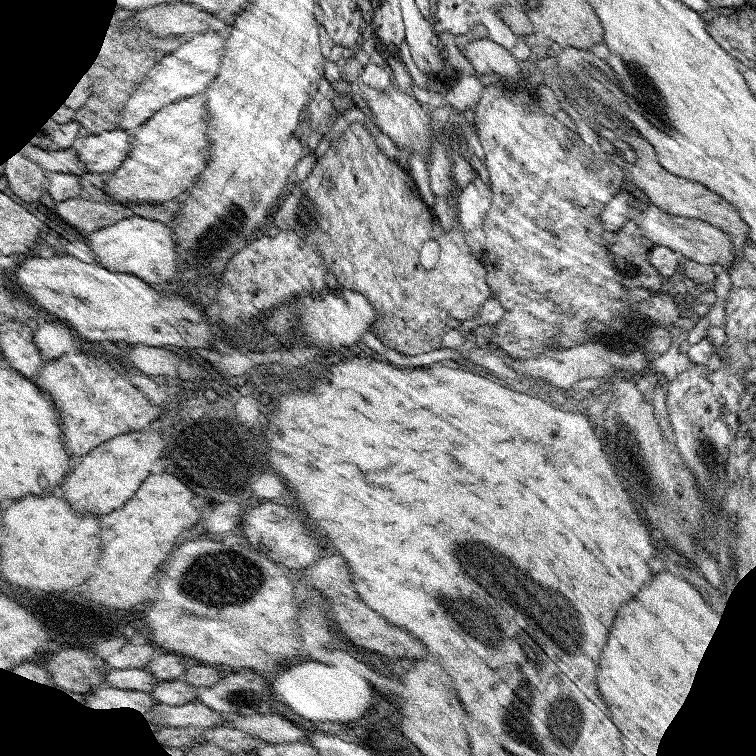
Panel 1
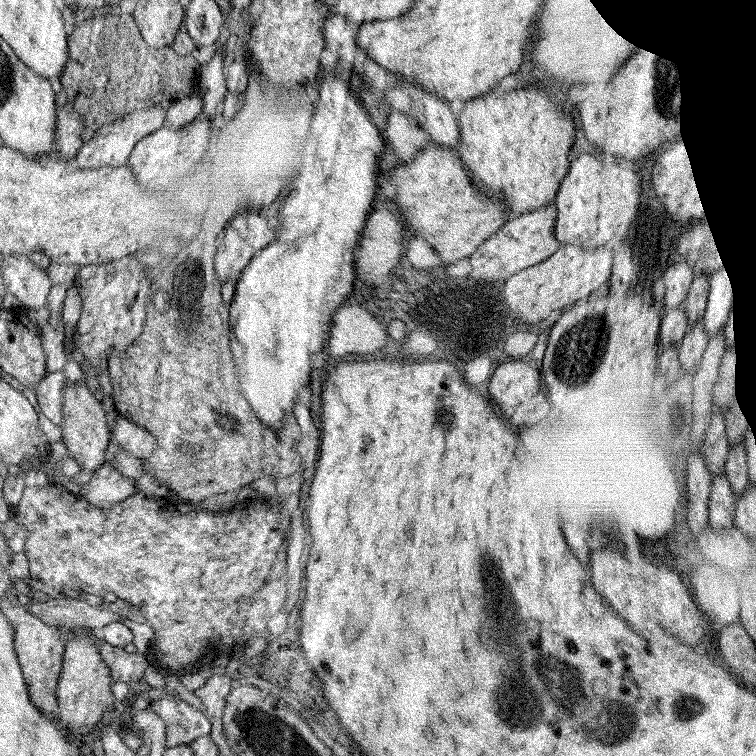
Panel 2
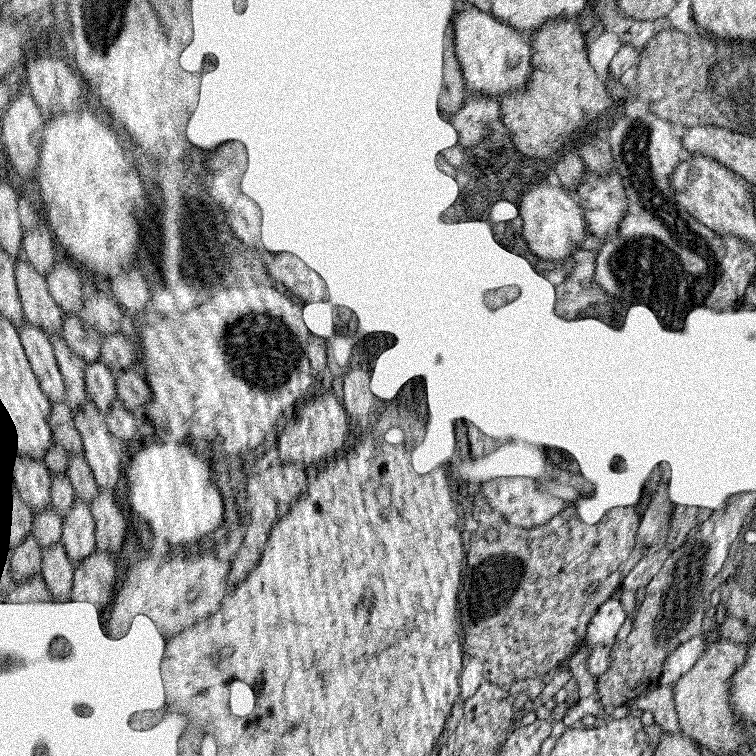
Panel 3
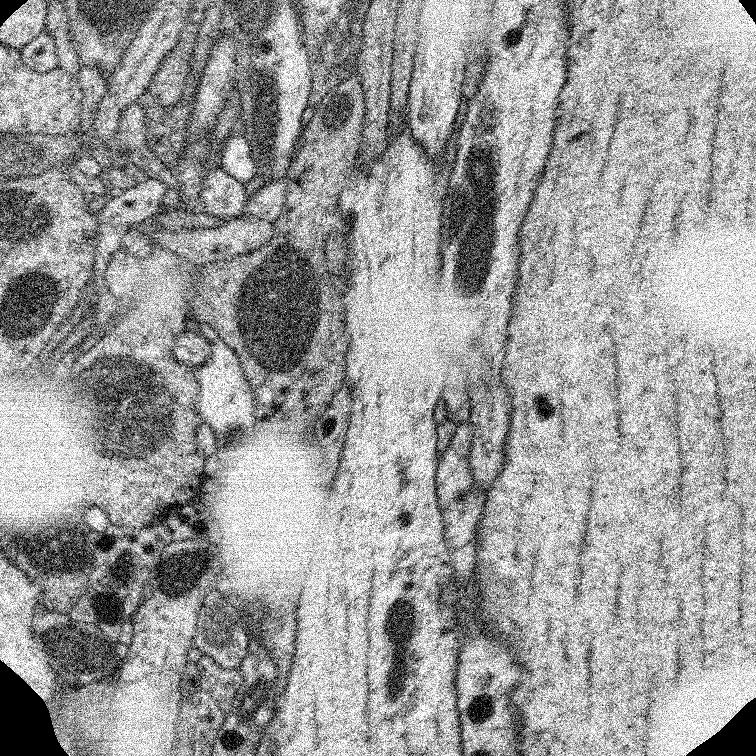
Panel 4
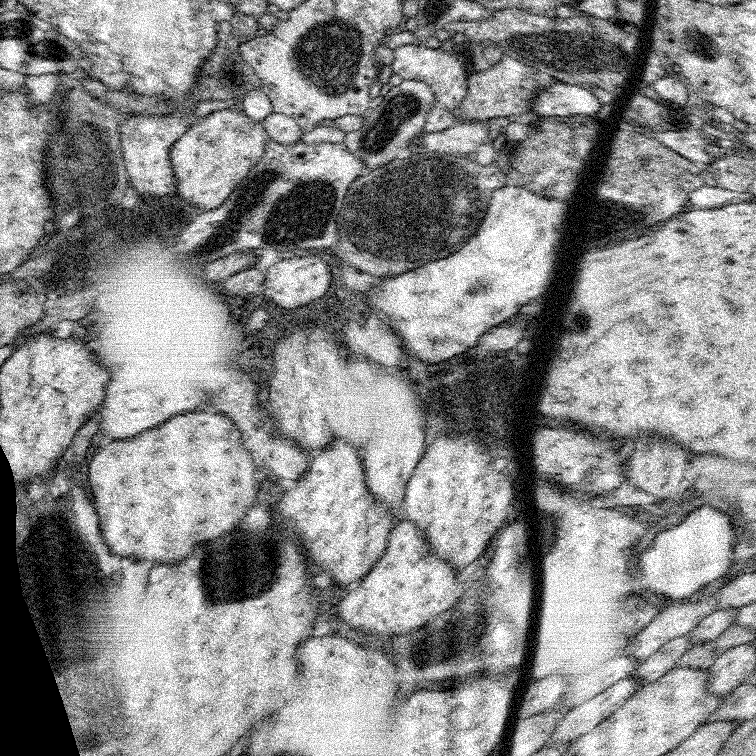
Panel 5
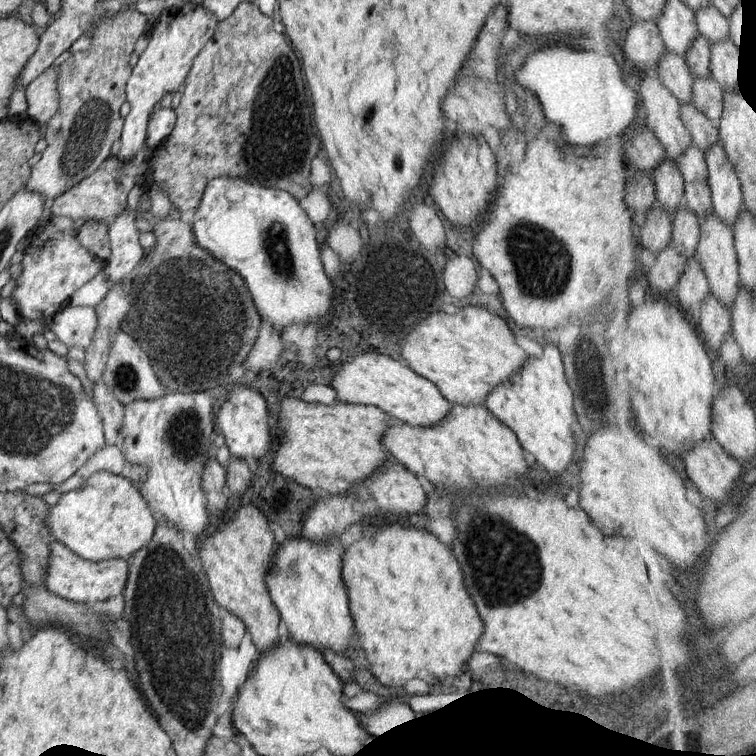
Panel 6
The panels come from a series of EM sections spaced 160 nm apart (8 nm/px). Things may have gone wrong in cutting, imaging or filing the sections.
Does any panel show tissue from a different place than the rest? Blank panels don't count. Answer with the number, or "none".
4

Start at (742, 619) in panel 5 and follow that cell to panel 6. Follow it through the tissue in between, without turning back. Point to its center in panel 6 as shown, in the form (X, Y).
(681, 23)

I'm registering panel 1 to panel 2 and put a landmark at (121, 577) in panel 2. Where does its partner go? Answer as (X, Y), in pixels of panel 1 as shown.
(587, 242)

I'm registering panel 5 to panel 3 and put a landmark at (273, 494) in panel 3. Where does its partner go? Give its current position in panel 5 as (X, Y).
(647, 482)

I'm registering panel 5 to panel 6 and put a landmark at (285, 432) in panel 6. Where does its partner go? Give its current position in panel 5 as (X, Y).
(317, 316)

